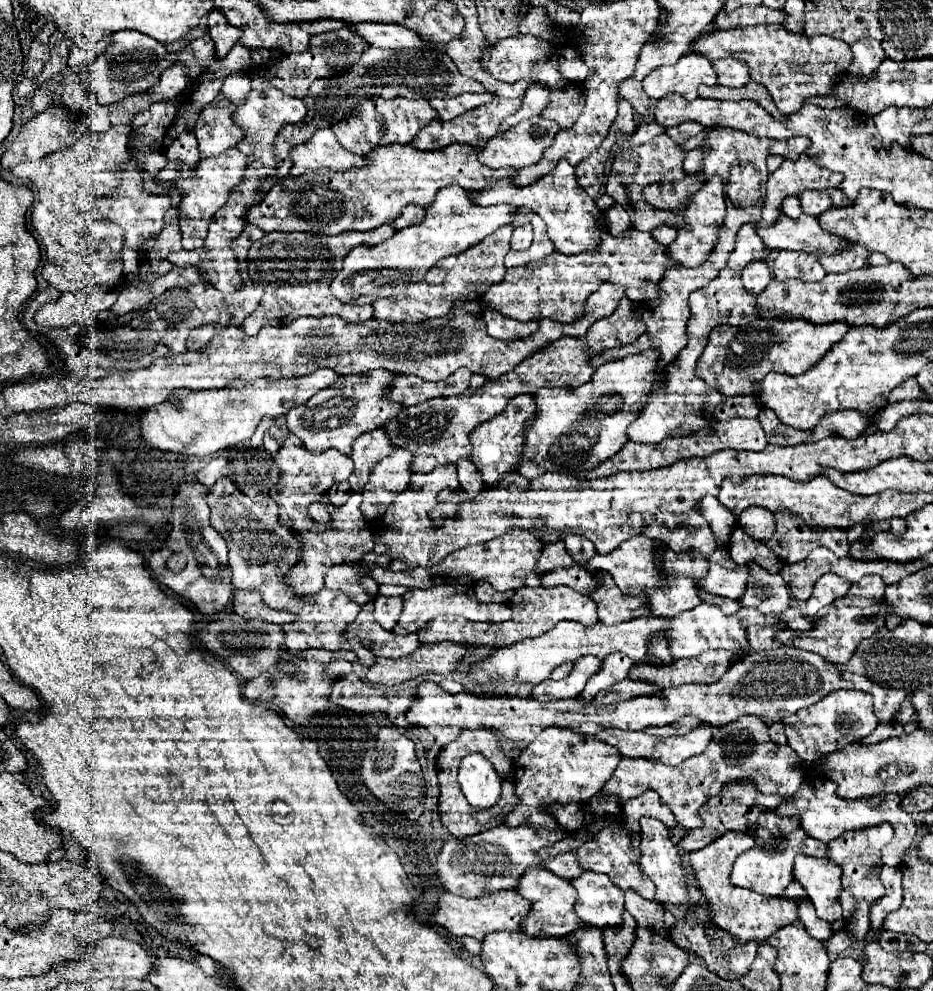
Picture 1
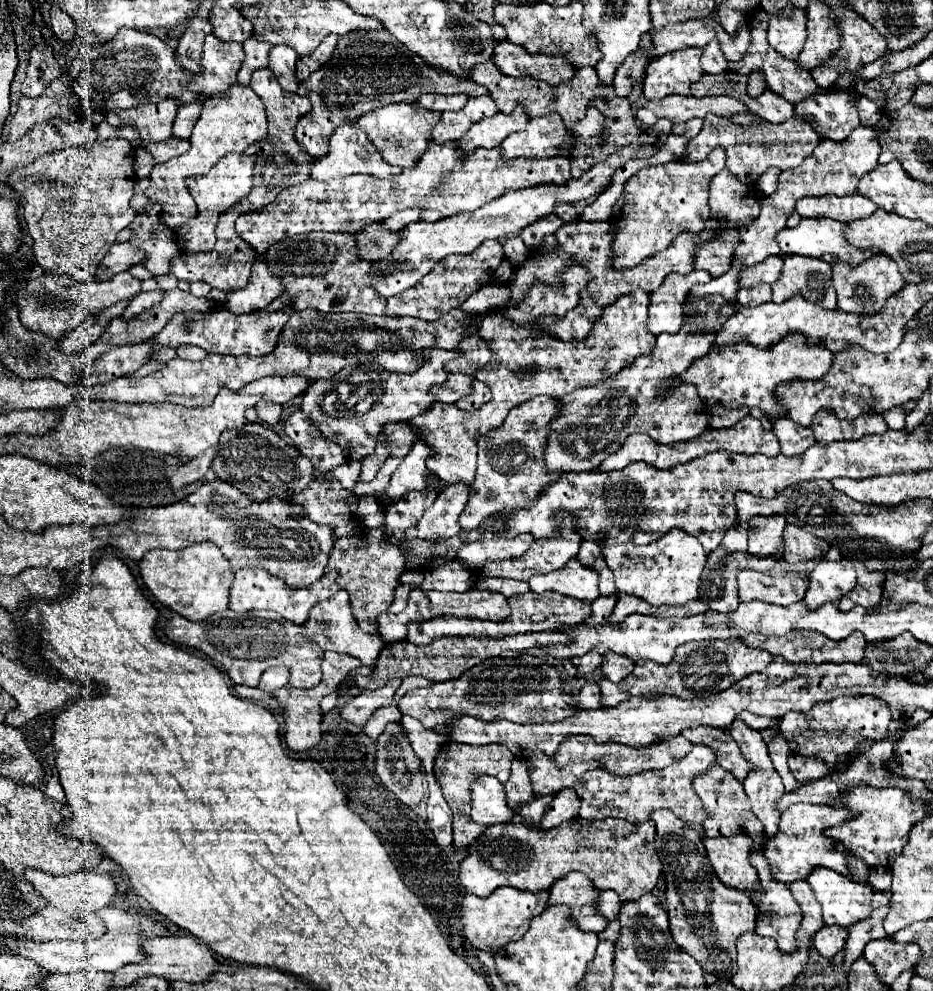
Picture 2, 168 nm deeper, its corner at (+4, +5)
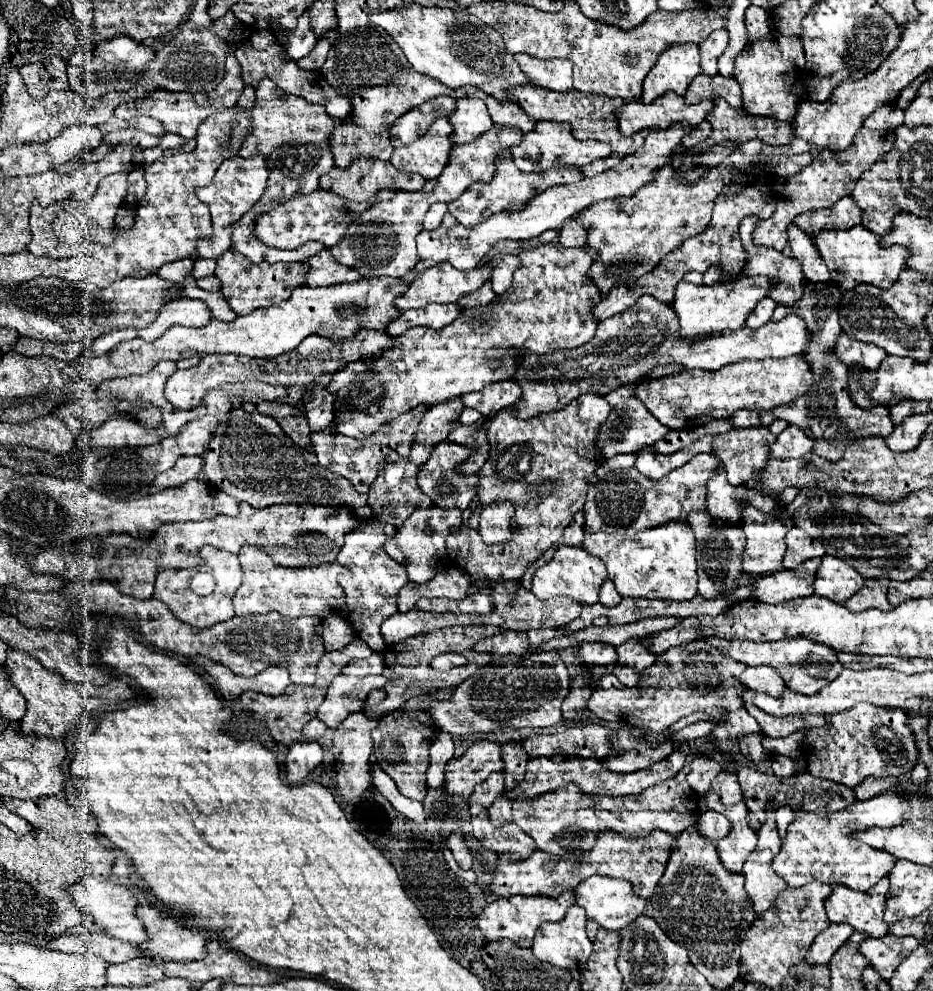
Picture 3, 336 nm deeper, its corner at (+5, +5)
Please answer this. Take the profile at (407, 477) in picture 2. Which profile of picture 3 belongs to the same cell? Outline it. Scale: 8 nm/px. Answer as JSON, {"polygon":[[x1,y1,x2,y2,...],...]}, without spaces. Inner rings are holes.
{"polygon":[[442,443,442,445,436,445,432,455,430,455,430,461,426,461,426,465,422,465,420,473,418,473,418,485,422,489,422,493,426,493,436,507,442,507,442,509,468,509,470,503,474,501,476,493,478,493,478,481,480,481,480,475,478,473,472,473,472,475,464,475,458,471,458,465,468,461,468,457,472,455,474,451,458,445,458,443]]}

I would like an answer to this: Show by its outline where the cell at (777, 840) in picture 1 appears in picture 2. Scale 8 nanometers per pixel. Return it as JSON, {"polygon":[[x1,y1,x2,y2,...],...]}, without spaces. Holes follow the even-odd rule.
{"polygon":[[807,805,807,831,797,829,797,833,789,833,789,825,781,823,779,833,775,837,771,837,769,841,765,841,765,849,763,849,763,855,769,861,771,875,775,877,775,881,789,885,791,881,805,879,807,873,811,873,811,869,815,865,829,867,829,869,835,869,835,871,847,875,847,863,845,863,845,855,843,855,845,847,839,841,831,841,823,833,827,827,839,825,839,821,843,821,847,817,851,817,851,813,847,813,843,809,833,809,833,807,825,807,825,805]]}

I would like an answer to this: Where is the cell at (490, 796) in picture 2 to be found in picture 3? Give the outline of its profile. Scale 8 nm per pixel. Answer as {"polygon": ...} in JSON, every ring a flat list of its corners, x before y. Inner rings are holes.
{"polygon":[[482,811,482,815,478,817,472,817,472,833,484,849,494,851,496,855,510,853,510,861,524,861,536,849,532,837,526,837,526,833,522,833,516,825,508,825,506,829,494,829,486,811]]}

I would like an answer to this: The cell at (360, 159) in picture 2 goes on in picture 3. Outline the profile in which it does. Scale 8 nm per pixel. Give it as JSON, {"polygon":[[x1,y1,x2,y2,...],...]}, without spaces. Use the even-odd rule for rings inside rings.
{"polygon":[[362,159,362,161,354,161,354,165,350,165,350,169,330,169,330,173,320,177,320,189,336,193,344,199,352,199,358,203,368,203,374,205,378,203,378,191,382,189,390,189,390,191,420,191,424,187,424,177,412,175,412,173,402,173,398,171,390,161,378,161,378,159]]}

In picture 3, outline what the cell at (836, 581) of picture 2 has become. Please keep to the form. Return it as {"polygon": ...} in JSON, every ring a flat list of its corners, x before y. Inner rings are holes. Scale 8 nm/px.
{"polygon":[[832,555,822,557,822,565,816,577,816,595,822,595,836,603,844,603,854,593,858,593,862,585,864,577,852,565]]}

